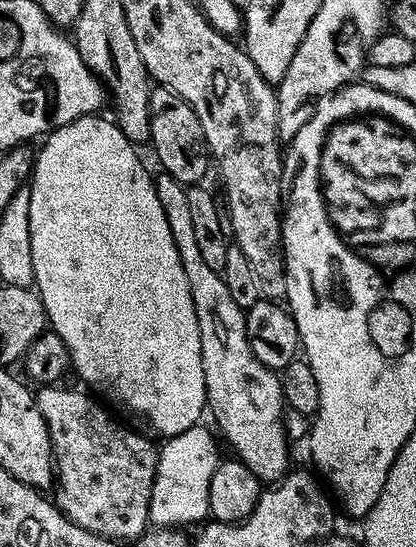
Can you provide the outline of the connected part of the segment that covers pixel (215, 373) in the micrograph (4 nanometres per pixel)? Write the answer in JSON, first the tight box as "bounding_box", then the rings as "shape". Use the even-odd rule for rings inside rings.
{"bounding_box":[155,171,288,483],"shape":[[[163,171],[155,174],[158,203],[162,203],[162,211],[166,211],[166,223],[170,223],[170,235],[174,235],[174,247],[178,247],[178,255],[186,267],[186,279],[190,283],[190,295],[194,299],[194,311],[198,315],[198,331],[202,343],[202,375],[206,379],[206,409],[216,420],[215,428],[219,436],[228,440],[228,445],[233,449],[235,456],[243,461],[254,475],[264,483],[275,483],[284,476],[284,456],[288,449],[286,444],[286,402],[284,391],[280,382],[281,374],[275,369],[266,367],[250,351],[250,343],[246,335],[245,310],[234,303],[234,299],[227,289],[223,276],[216,273],[206,263],[202,263],[202,255],[194,235],[194,226],[190,216],[190,206],[186,200],[187,188],[178,179]]]}

